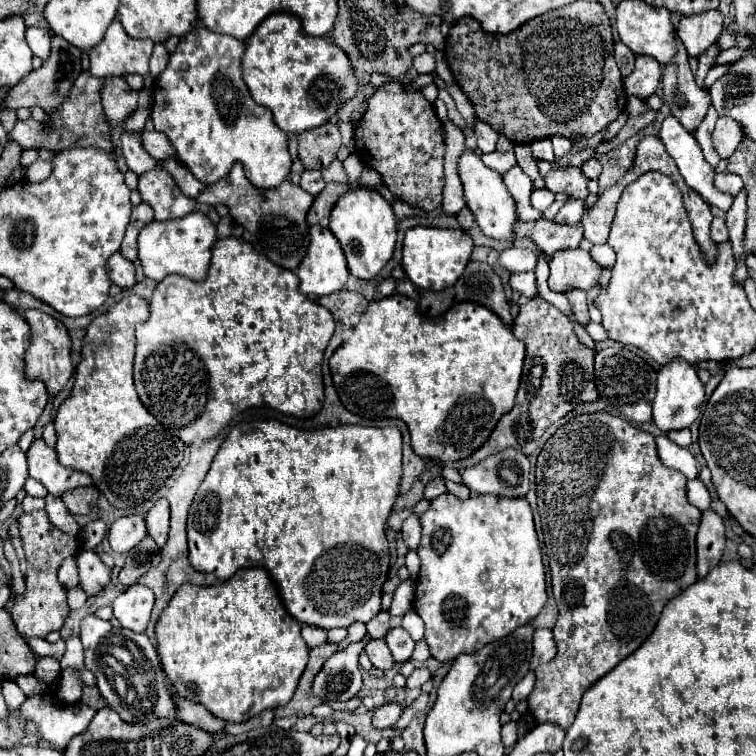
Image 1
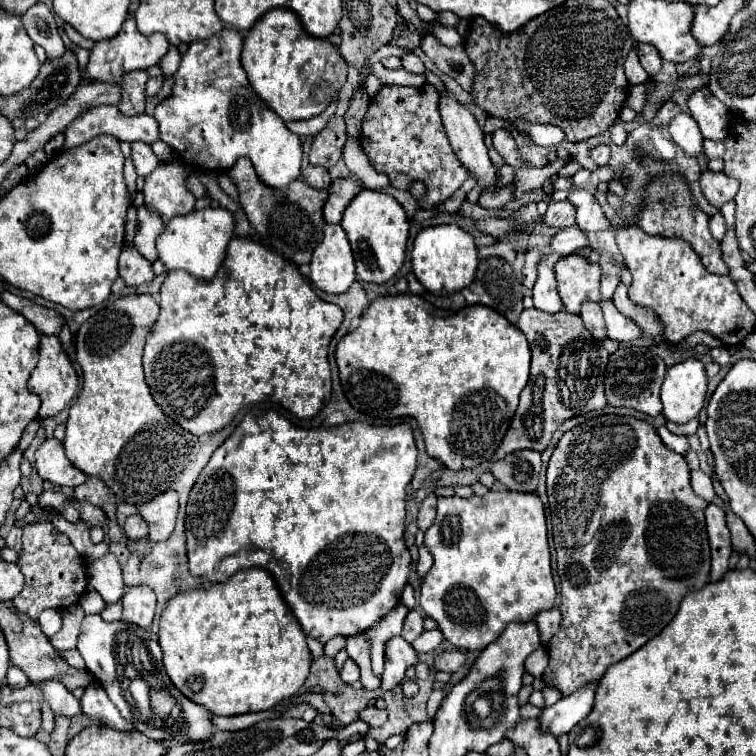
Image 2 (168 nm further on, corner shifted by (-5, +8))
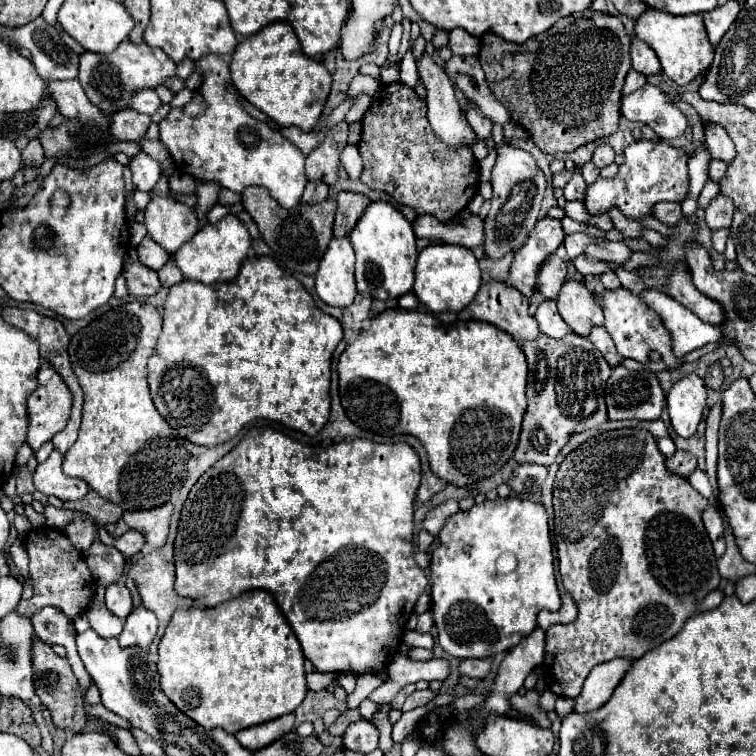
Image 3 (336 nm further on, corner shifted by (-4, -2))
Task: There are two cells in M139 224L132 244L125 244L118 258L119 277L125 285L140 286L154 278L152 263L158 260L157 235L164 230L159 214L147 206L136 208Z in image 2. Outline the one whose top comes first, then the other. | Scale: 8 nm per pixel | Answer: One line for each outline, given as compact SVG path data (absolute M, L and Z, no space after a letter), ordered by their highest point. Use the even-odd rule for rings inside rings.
M144 205L136 208L136 216L139 224L132 245L153 263L158 260L156 238L164 230L163 220L156 211Z
M125 244L118 258L119 277L125 285L140 286L154 278L152 263L144 258L132 244Z

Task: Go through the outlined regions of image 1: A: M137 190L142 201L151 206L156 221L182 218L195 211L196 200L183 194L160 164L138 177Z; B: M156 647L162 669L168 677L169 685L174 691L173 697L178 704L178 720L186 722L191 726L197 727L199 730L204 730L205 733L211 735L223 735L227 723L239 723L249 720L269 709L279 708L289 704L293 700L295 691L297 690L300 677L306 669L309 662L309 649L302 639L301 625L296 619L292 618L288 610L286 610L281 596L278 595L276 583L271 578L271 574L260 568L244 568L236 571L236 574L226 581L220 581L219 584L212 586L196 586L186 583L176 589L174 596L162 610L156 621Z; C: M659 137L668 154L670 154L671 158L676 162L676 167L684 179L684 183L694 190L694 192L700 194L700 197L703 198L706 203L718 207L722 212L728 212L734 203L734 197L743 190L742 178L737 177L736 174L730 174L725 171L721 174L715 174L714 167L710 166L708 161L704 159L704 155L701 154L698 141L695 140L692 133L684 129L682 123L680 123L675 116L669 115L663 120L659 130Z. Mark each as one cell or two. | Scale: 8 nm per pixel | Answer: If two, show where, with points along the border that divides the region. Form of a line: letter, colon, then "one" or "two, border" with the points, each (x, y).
A: one
B: two, border (174, 691), (179, 697), (200, 703), (210, 713), (227, 722)
C: two, border (716, 174), (713, 177), (712, 184), (720, 192), (729, 193), (733, 197)

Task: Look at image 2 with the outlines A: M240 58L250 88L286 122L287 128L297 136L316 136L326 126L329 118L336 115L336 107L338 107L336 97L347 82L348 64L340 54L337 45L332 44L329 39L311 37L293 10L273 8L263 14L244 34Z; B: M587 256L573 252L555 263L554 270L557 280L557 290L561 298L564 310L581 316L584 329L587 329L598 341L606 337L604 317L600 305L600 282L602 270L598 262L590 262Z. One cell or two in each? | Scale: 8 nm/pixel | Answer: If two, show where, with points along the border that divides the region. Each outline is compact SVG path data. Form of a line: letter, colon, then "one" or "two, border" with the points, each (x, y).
A: two, border (336, 99), (317, 115), (306, 119), (291, 120), (286, 123)
B: two, border (599, 302), (586, 301), (580, 307), (578, 313)

